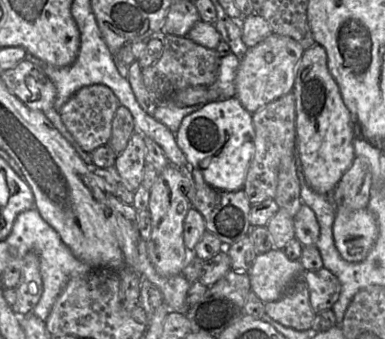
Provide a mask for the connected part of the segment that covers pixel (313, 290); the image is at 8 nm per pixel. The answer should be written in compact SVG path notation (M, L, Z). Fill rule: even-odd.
M328 269L306 271L303 274L310 294L310 304L315 313L331 309L341 292L339 279Z

